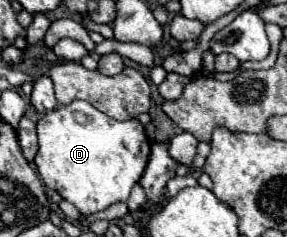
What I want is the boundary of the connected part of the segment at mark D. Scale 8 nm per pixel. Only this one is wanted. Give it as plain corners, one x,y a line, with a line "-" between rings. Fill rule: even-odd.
72,101
46,113
36,129
40,149
34,163
44,185
58,191
82,215
92,215
104,211
112,203
126,201
150,157
148,137
138,119
110,119
88,101
-
144,143
146,151
142,151

